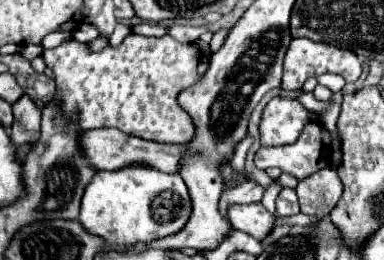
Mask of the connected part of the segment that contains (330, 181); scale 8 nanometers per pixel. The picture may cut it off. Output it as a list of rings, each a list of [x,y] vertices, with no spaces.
[[[333,164],[321,168],[317,174],[307,176],[297,184],[301,212],[309,216],[327,216],[343,194],[341,178]]]

